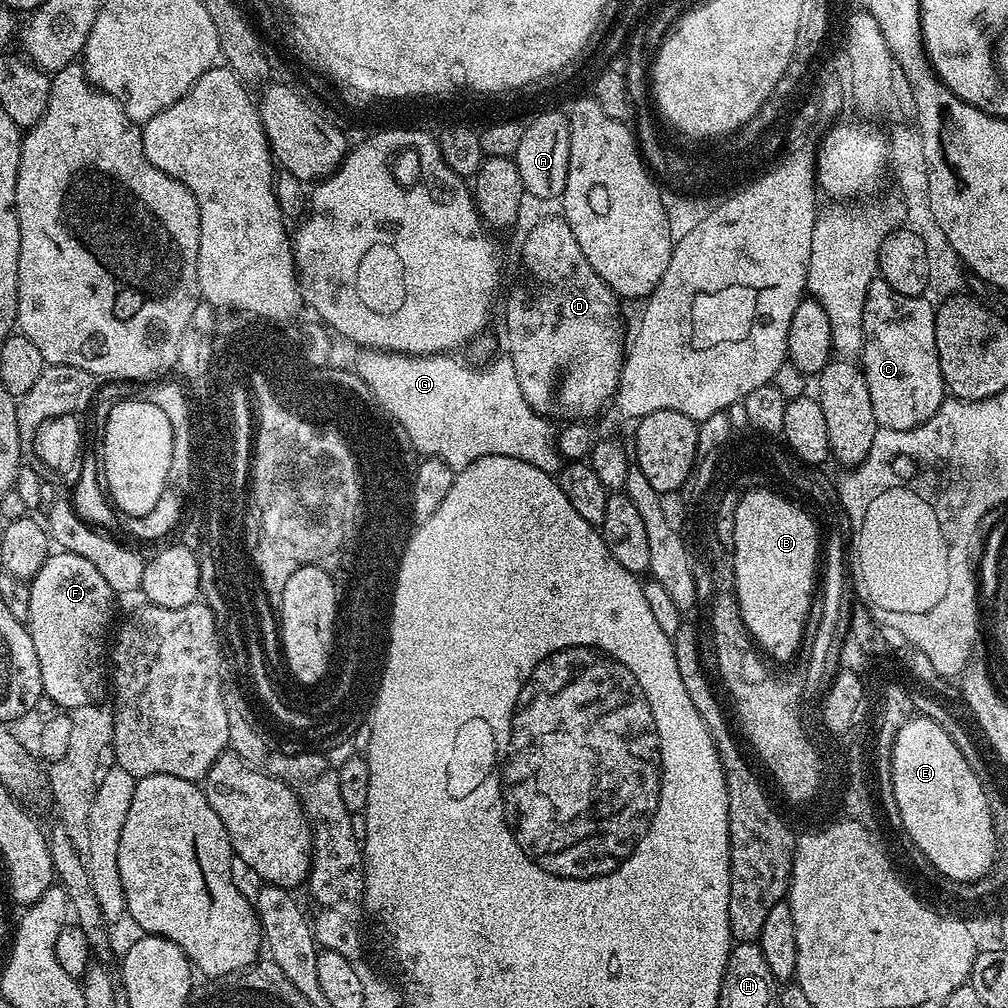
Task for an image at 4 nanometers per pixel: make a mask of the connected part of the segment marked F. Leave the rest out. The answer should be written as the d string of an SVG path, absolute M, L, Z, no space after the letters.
M63 550L49 555L48 561L42 566L42 570L38 575L33 576L30 581L30 608L29 620L26 623L32 633L32 641L34 642L34 650L38 654L38 662L40 663L40 677L44 683L43 695L49 696L56 704L61 704L61 709L73 710L82 705L89 703L93 699L92 691L96 688L96 683L100 680L100 647L104 644L104 631L108 628L108 611L112 608L112 600L114 593L106 586L106 582L102 578L102 574L98 574L98 570L94 570L94 566L90 566L90 562L86 562L86 558L75 556L73 552L65 552Z

